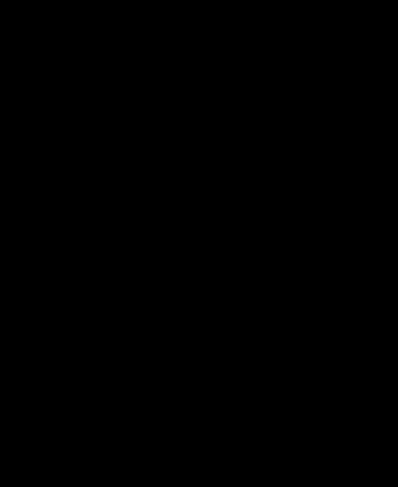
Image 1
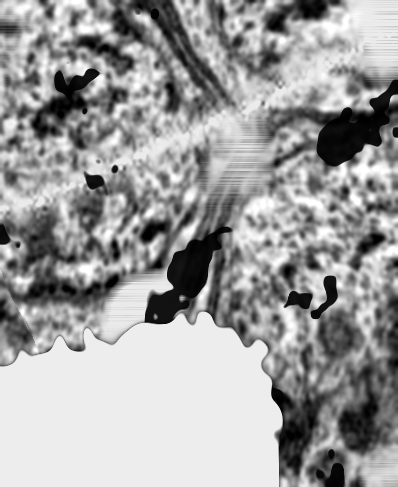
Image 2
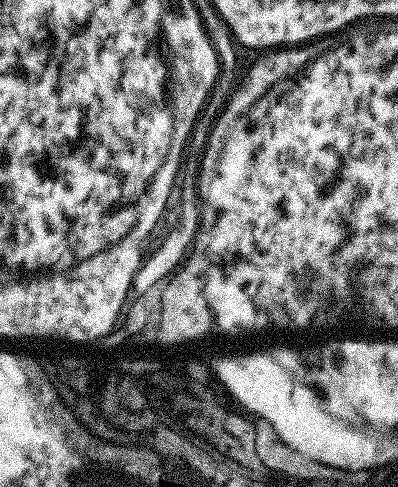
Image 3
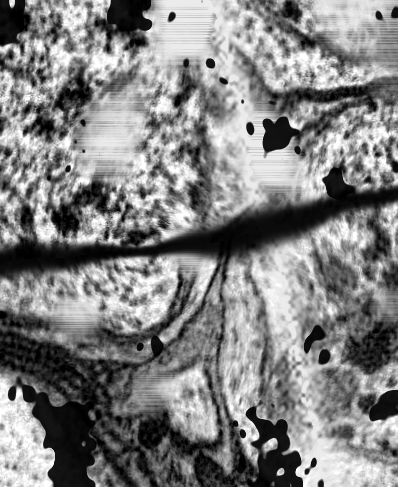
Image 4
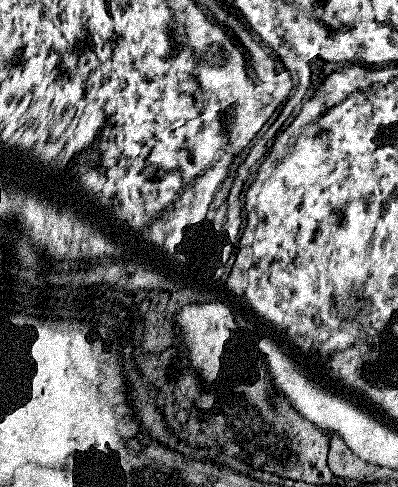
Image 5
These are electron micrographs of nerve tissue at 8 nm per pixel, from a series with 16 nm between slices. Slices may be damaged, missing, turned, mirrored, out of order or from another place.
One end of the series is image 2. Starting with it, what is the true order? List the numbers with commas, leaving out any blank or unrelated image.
2, 5, 4, 3

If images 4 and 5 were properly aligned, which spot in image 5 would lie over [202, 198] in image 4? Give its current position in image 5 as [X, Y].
[230, 120]

